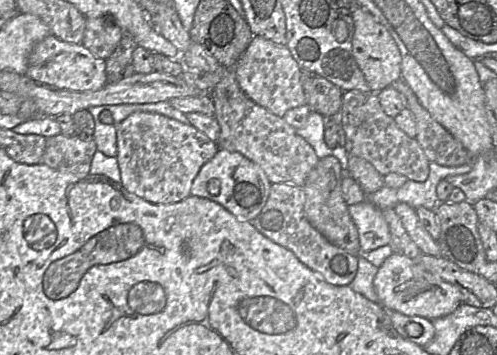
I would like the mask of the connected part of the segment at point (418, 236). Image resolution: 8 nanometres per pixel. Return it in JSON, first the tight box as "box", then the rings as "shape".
{"box":[394,202,442,256],"shape":[[[404,202],[398,203],[394,209],[401,223],[412,241],[424,255],[442,256],[438,242],[431,237],[420,223],[415,209]]]}

